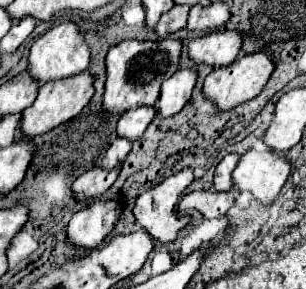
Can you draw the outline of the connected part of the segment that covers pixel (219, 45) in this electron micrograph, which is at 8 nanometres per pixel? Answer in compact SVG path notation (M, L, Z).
M215 30L201 34L189 42L189 58L195 64L209 64L213 68L229 66L241 48L241 34L237 30Z

